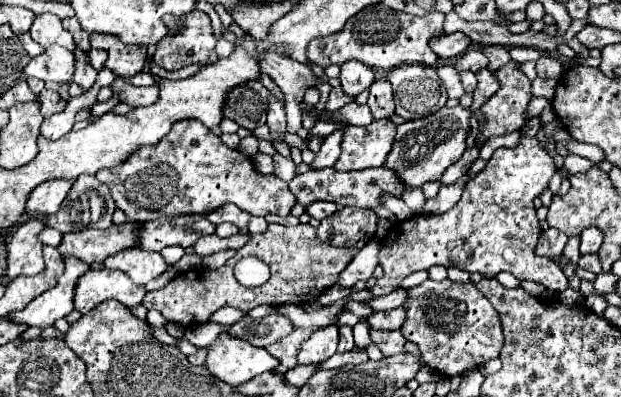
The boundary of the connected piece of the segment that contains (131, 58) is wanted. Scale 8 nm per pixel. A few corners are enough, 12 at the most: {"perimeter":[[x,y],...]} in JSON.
{"perimeter":[[92,33],[94,49],[108,53],[114,75],[132,77],[146,63],[146,47]]}

